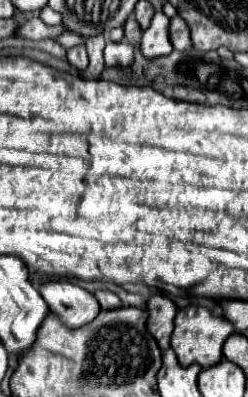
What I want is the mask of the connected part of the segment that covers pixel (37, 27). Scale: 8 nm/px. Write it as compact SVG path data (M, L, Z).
M28 16L24 24L20 26L20 30L16 30L16 36L24 36L30 40L42 40L42 38L58 38L64 32L66 32L64 26L48 26L38 16Z

